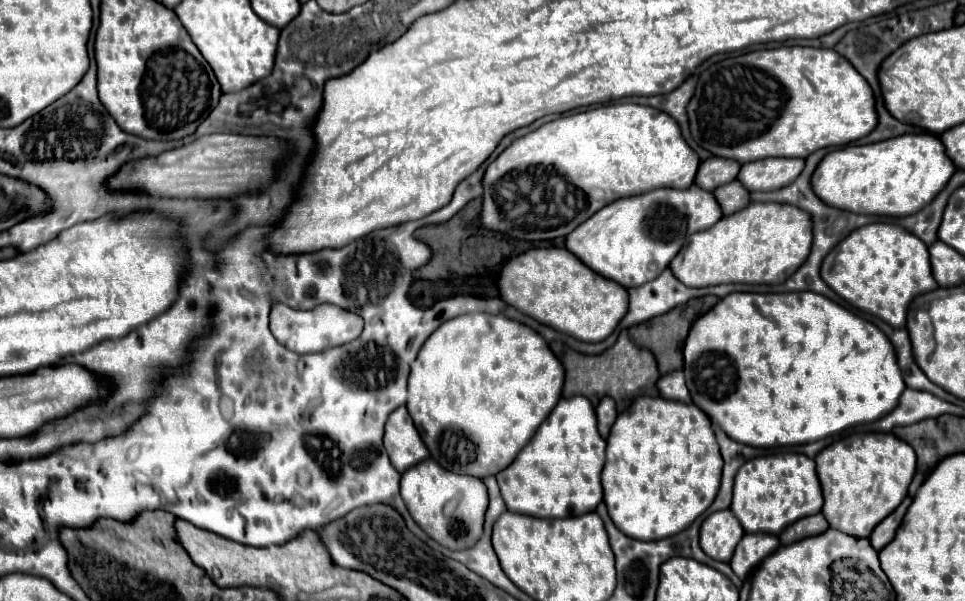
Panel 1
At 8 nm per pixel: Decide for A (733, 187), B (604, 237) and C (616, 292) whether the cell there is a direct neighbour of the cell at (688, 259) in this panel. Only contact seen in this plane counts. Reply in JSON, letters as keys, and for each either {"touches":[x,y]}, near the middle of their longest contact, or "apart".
{"A":{"touches":[738,210]},"B":{"touches":[690,236]},"C":"apart"}

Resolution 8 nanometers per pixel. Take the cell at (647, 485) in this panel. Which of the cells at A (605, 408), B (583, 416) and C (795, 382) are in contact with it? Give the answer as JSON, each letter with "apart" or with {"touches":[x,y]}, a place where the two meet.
{"A":{"touches":[612,425]},"B":{"touches":[602,470]},"C":{"touches":[702,411]}}

